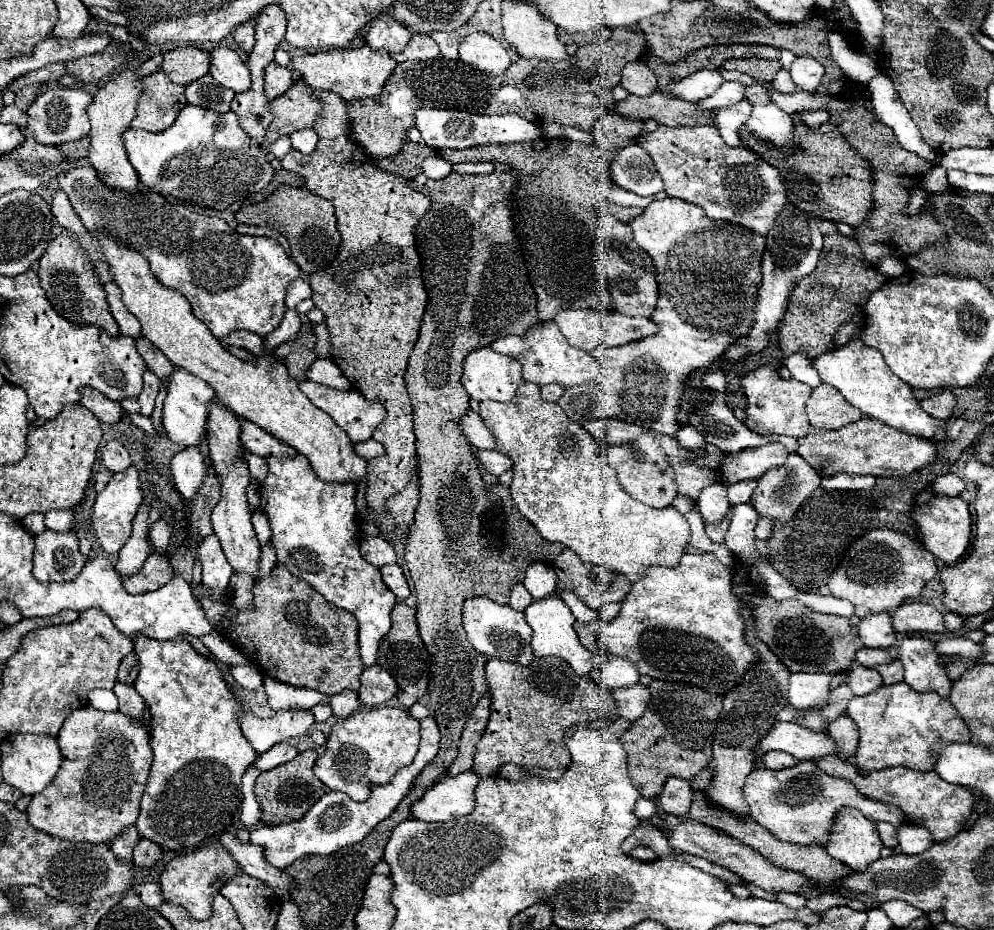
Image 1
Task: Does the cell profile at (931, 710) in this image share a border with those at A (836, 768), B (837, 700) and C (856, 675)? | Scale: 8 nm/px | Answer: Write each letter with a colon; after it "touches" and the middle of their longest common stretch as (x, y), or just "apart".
A: touches (889, 767)
B: touches (848, 704)
C: touches (869, 692)

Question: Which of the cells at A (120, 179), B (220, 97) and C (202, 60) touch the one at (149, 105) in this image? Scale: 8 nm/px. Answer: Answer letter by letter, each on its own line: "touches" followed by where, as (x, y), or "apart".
A: touches (138, 102)
B: touches (185, 95)
C: touches (171, 79)

